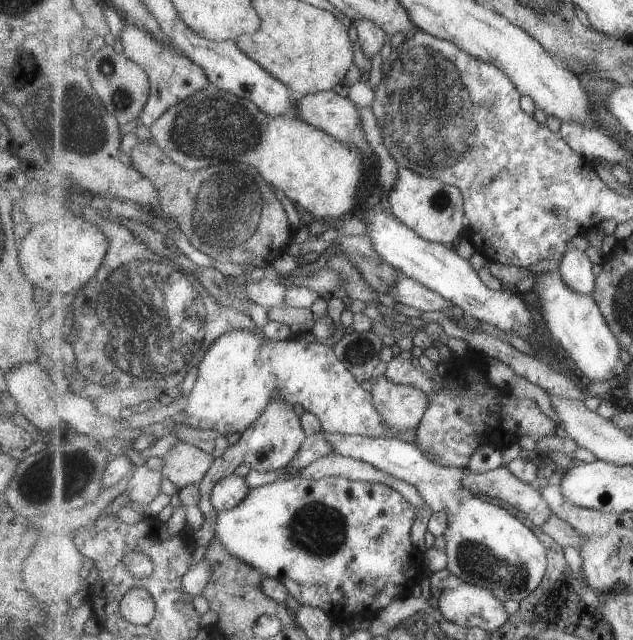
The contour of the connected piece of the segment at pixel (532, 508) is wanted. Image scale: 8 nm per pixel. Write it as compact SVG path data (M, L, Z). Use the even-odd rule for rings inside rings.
M506 466L487 473L467 471L461 481L461 487L469 489L473 495L489 495L509 503L532 518L533 523L540 528L549 521L549 517L553 517L553 511L537 485L521 481Z

